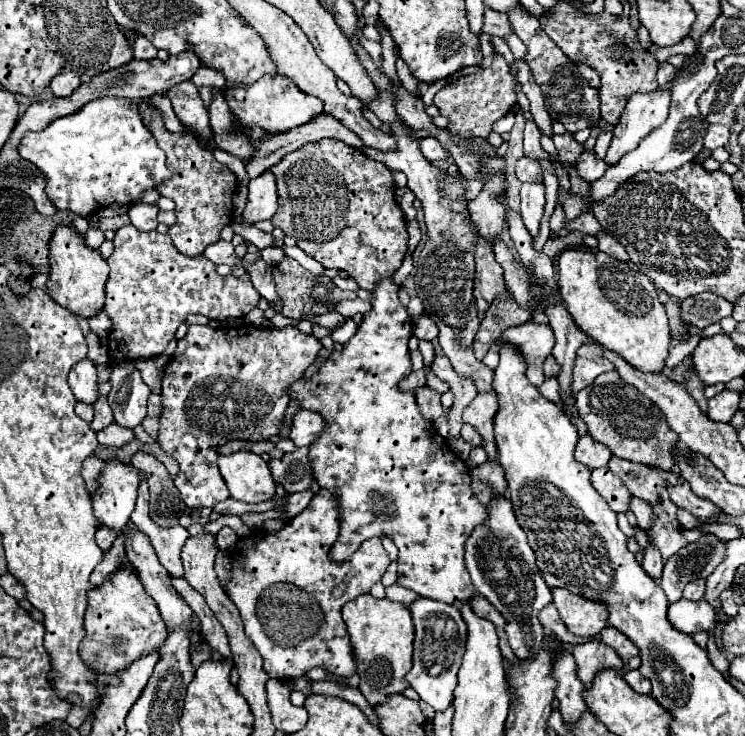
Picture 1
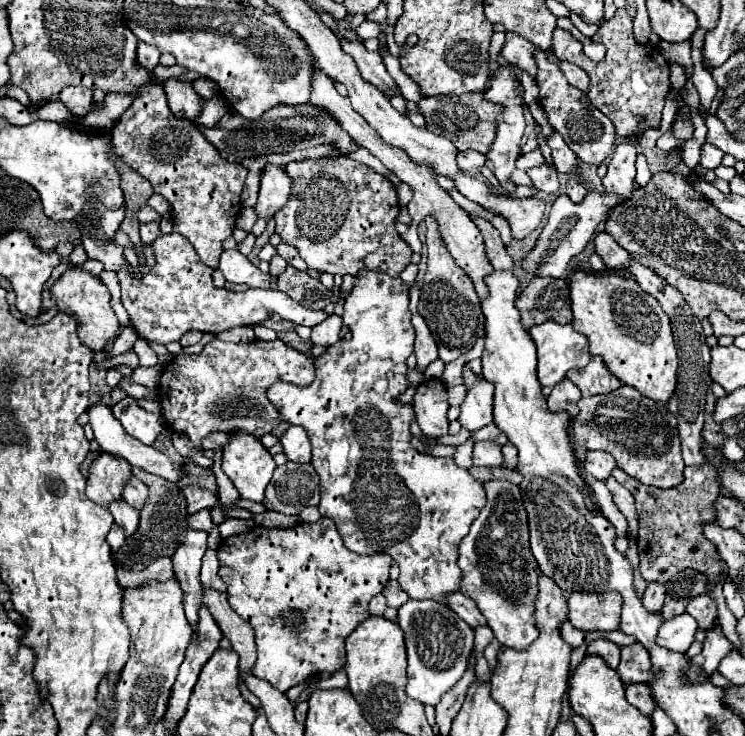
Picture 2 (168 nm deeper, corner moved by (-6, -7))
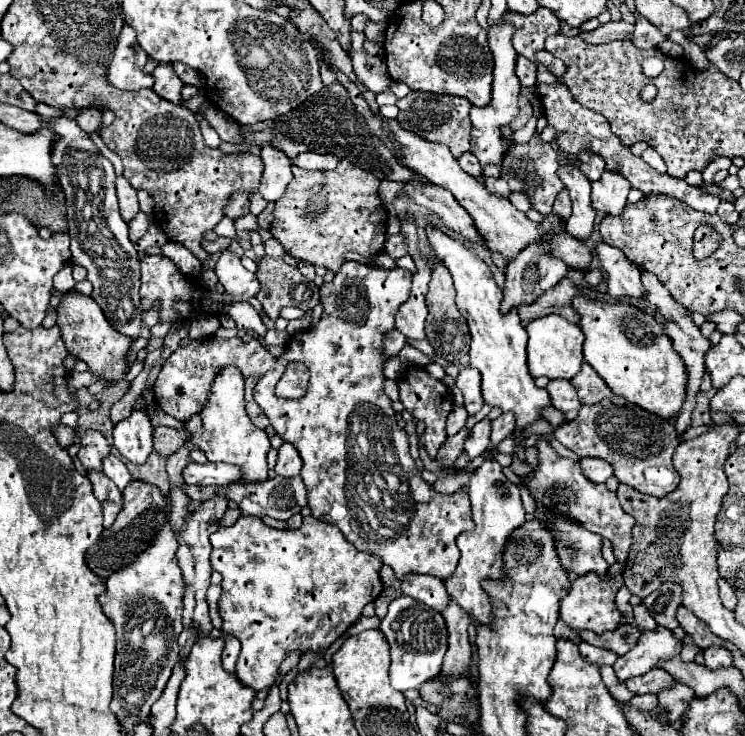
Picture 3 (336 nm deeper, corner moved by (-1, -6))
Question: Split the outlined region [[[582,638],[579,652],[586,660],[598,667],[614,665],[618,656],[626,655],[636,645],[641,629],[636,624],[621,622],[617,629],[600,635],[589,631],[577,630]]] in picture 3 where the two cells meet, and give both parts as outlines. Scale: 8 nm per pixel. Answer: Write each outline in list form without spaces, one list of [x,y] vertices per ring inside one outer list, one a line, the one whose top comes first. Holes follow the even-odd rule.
[[[621,622],[617,629],[610,632],[604,632],[600,635],[589,631],[577,630],[578,635],[582,640],[587,641],[595,647],[609,649],[610,652],[615,652],[619,656],[626,655],[630,649],[636,645],[640,638],[641,629],[636,624],[626,624]]]
[[[584,640],[579,644],[579,652],[586,660],[594,663],[594,665],[598,665],[599,668],[603,665],[613,666],[619,656],[615,652],[610,652],[609,649],[595,647],[595,645],[590,645],[590,643]]]

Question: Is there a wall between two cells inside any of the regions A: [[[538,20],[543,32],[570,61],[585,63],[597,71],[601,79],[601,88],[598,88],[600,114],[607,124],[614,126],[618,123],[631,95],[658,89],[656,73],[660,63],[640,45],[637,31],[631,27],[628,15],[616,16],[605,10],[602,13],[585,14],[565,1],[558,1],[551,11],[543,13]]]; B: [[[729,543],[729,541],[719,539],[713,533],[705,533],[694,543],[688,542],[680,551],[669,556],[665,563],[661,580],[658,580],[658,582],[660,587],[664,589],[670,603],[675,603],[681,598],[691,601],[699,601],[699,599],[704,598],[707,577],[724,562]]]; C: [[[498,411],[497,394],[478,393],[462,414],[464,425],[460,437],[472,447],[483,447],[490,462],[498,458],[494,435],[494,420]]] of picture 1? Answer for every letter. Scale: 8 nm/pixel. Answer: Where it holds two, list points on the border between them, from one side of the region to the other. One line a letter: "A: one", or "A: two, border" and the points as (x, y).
A: one
B: two, border (705, 580), (702, 577), (693, 578), (683, 587), (682, 597)
C: two, border (464, 424), (469, 423), (476, 430), (481, 437), (480, 446)

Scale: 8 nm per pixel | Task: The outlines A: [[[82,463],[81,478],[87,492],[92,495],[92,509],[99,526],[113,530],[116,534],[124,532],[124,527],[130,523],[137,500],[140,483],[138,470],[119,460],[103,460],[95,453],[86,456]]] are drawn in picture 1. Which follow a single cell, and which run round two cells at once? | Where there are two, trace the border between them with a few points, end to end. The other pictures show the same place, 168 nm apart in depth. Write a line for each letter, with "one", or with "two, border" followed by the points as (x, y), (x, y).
A: two, border (108, 461), (105, 470), (99, 477), (100, 487), (92, 496)

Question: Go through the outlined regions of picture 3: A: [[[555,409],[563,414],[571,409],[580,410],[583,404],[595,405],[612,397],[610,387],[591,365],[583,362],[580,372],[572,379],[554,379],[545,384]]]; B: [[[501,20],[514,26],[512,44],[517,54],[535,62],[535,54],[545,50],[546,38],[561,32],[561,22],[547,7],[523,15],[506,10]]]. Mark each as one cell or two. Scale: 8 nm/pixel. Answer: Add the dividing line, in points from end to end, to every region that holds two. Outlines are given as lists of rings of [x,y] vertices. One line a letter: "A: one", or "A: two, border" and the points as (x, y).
A: two, border (569, 380), (578, 398), (583, 403)
B: one

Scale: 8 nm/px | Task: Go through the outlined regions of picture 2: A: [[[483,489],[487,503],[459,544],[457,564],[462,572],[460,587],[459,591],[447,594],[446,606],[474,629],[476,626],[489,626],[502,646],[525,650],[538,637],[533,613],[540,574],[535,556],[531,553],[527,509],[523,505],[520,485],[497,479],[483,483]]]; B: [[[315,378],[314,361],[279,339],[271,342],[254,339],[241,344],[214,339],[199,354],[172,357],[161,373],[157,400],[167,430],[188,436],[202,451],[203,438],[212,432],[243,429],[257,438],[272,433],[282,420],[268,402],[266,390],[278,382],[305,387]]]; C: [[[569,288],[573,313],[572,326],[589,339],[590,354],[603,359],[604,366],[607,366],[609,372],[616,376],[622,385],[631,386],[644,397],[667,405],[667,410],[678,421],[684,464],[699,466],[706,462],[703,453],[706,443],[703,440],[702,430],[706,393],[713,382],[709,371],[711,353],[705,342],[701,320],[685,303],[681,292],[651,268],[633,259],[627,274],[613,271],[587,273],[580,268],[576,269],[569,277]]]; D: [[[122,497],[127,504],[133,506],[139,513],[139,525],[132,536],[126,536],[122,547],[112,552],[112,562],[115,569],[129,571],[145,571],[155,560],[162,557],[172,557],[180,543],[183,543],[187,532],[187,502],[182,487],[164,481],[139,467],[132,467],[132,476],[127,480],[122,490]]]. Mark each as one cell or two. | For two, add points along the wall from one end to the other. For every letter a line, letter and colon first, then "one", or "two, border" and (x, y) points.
A: two, border (459, 591), (476, 605), (486, 620), (486, 624)
B: one
C: two, border (627, 274), (644, 292), (655, 299), (668, 317), (679, 365), (675, 389), (666, 403)
D: two, border (132, 476), (137, 478), (147, 488), (147, 496), (139, 508), (140, 510)

